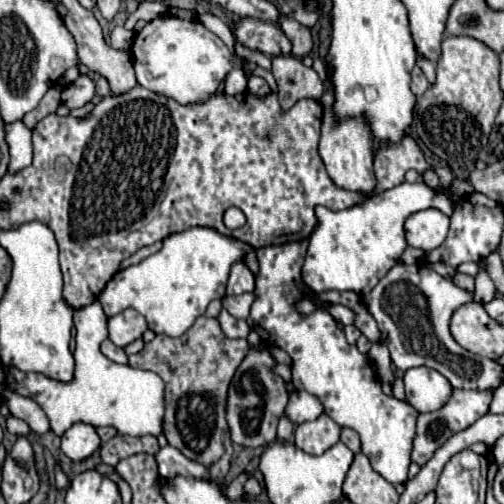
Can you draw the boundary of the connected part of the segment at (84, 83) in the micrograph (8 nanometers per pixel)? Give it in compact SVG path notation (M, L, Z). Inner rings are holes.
M81 74L75 82L67 84L61 92L61 100L67 108L79 108L85 106L87 102L91 102L95 96L95 84L91 78L87 78L85 74Z

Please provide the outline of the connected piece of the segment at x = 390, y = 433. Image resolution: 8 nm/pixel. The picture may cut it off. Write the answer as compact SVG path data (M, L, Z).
M307 240L257 250L257 300L251 306L247 322L261 336L261 340L269 340L291 356L295 388L317 396L323 402L327 416L331 416L339 426L347 426L359 434L363 454L369 458L373 470L391 484L405 484L411 464L411 442L415 438L417 410L407 402L383 394L369 356L347 344L343 328L339 328L327 310L319 308L313 314L303 316L293 308L295 300L301 298L302 291L307 288L301 276L305 250Z

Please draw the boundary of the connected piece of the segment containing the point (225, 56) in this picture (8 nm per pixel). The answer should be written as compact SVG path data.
M173 14L155 18L135 34L131 54L137 82L147 90L177 100L179 104L205 102L233 70L229 48L213 32L209 32L199 20L185 20Z

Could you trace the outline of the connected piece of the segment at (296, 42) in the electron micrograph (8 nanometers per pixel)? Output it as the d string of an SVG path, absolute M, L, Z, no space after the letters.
M281 16L279 24L281 24L281 30L285 32L285 36L293 44L293 54L299 56L299 58L301 56L307 56L311 52L311 48L313 48L313 40L311 40L309 28L301 26L297 20L287 18L287 16Z

